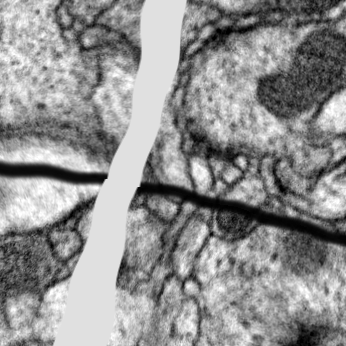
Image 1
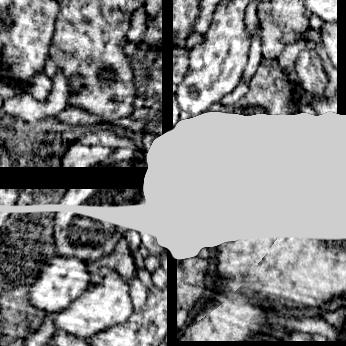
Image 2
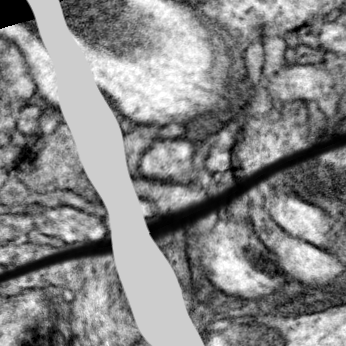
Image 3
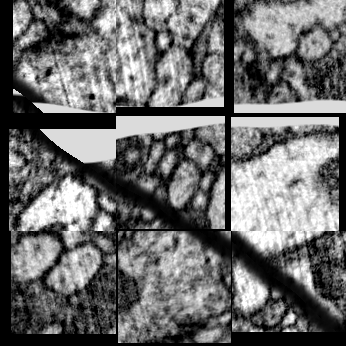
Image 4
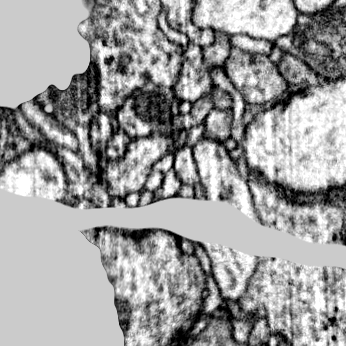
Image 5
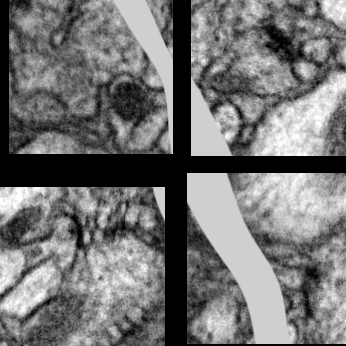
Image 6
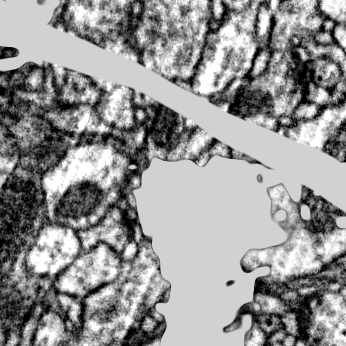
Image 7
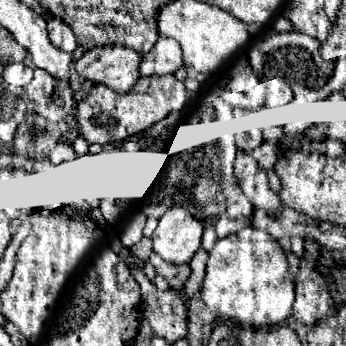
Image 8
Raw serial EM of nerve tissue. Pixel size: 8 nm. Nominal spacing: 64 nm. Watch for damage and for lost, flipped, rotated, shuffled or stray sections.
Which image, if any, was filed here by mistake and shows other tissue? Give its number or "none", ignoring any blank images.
8

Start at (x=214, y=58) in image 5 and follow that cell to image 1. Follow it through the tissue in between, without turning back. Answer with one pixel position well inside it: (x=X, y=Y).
(x=160, y=272)

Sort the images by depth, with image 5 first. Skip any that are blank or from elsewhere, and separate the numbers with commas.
5, 1, 4, 3, 6, 7, 2

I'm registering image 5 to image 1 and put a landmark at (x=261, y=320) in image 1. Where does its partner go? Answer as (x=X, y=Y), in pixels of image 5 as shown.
(x=102, y=13)

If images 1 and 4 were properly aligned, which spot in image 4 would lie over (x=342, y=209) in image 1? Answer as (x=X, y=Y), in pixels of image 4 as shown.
(x=51, y=195)

